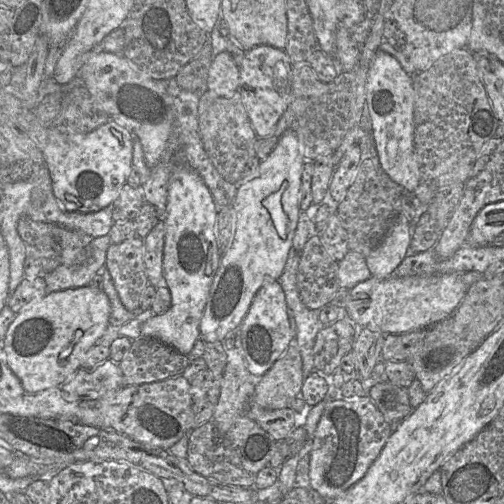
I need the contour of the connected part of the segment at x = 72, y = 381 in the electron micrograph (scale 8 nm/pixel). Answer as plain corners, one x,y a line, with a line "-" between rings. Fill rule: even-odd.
108,359
94,369
80,368
60,388
79,401
94,401
123,385
119,365

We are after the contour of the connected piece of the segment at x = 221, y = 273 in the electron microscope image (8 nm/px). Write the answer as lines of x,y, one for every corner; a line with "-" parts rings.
286,132
251,176
243,177
242,173
232,204
236,213
235,232
230,246
221,255
200,321
200,339
205,343
222,341
228,332
240,326
258,290
266,281
278,280
281,276
292,249
292,241
301,212
301,175
305,161
307,160
300,152
297,136
293,132

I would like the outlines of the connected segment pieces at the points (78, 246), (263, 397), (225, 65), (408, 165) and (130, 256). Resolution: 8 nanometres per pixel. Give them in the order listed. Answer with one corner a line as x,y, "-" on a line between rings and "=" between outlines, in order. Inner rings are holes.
28,215
21,216
17,223
17,231
28,246
59,247
62,253
62,265
76,265
83,261
80,252
90,242
88,235
65,228
61,225
35,221
=
290,345
259,378
253,394
253,404
270,410
290,408
292,401
300,396
302,384
301,355
296,345
=
226,52
215,55
208,70
207,92
230,97
237,94
238,86
239,67
=
377,50
368,70
367,84
366,84
366,106
369,111
371,119
371,136
376,148
376,152
379,158
379,163
383,171
397,184
404,187
407,191
411,192
415,197
415,190
420,184
420,170
418,164
418,157
414,148
414,88
412,77
407,74
401,67
399,62
390,54
=
136,236
121,243
111,243
106,254
105,268
109,271
121,303
129,311
140,308
141,295
149,285
145,272
144,241

